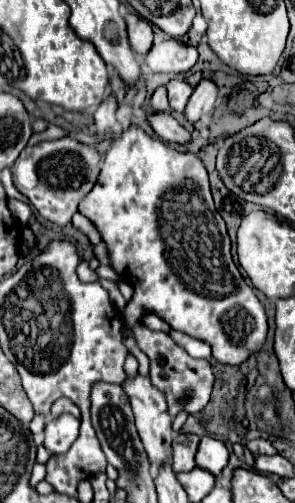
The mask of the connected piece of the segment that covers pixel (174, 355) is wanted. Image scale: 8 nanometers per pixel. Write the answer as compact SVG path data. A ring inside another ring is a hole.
M138 322L132 328L132 332L136 336L140 350L150 358L152 384L166 394L170 416L176 416L180 410L186 410L188 414L200 412L208 404L212 384L214 384L214 374L208 360L196 360L188 356L188 352L182 346L178 346L166 332L148 330L142 322Z

